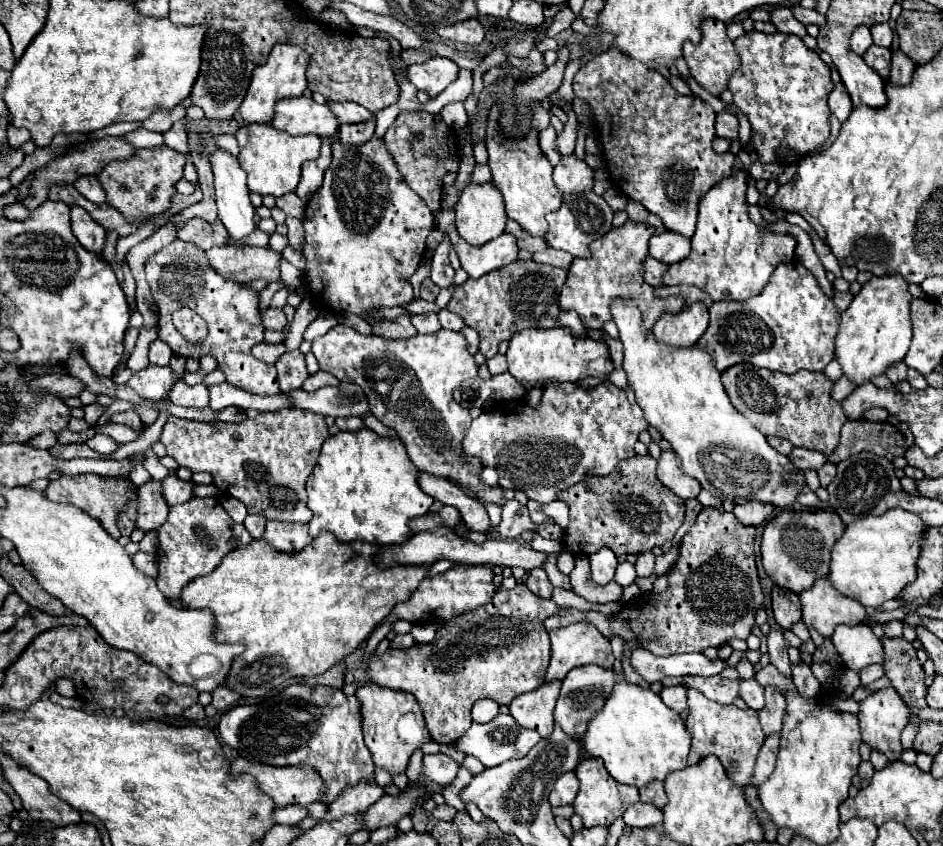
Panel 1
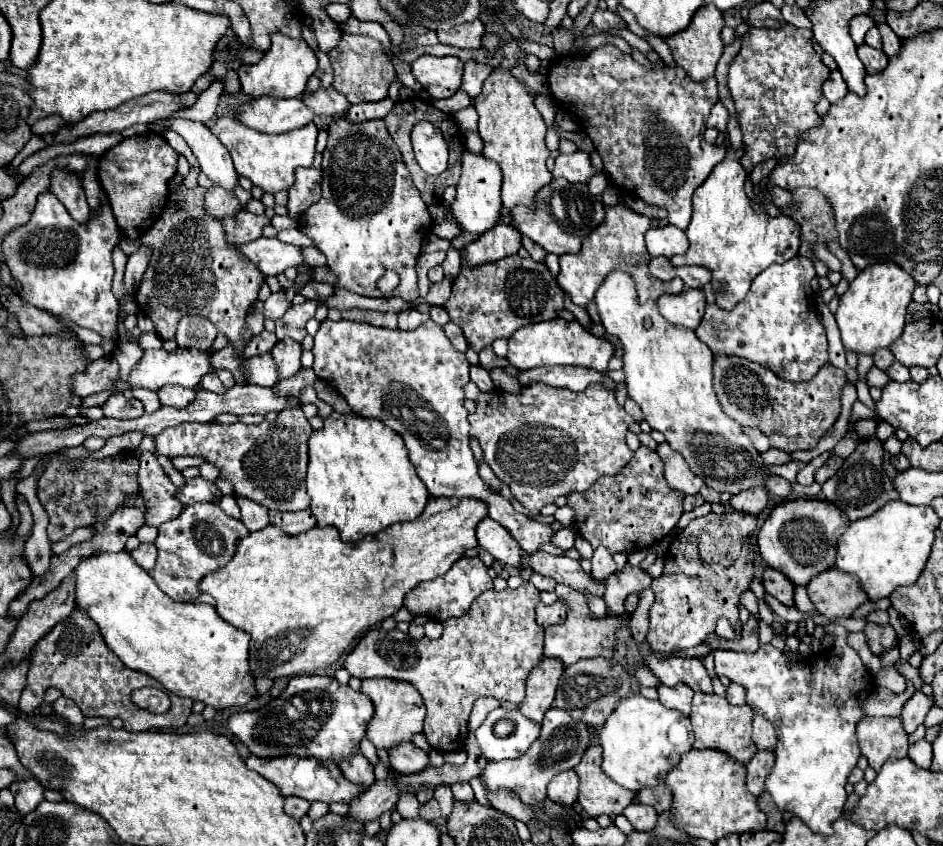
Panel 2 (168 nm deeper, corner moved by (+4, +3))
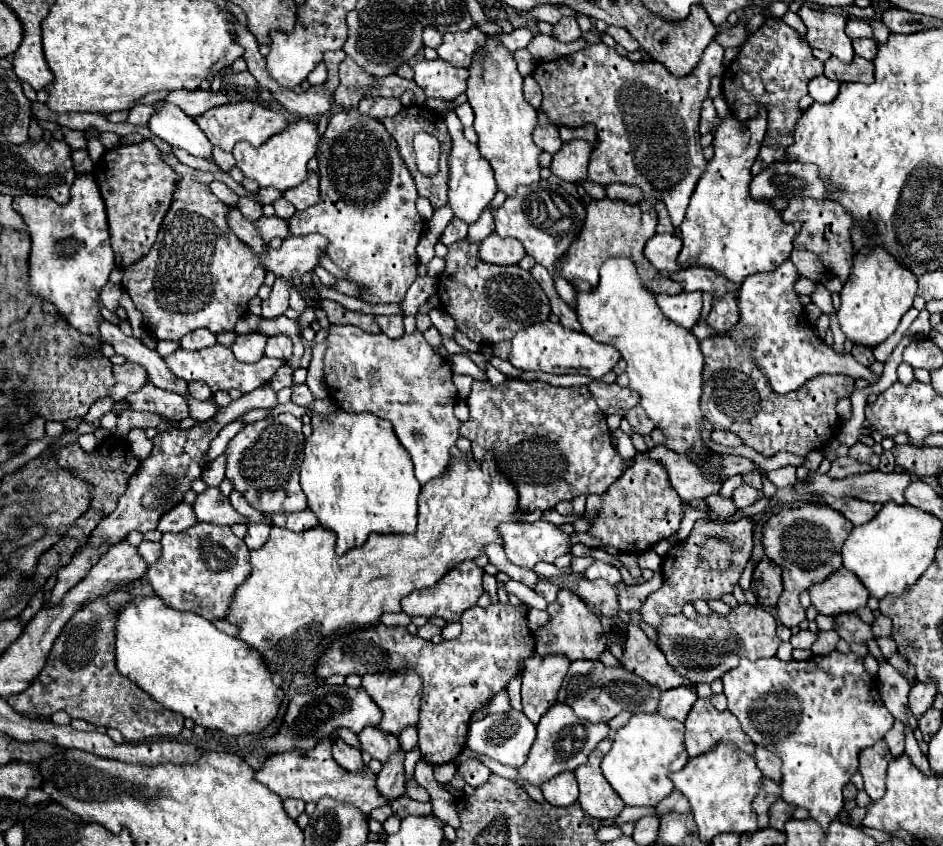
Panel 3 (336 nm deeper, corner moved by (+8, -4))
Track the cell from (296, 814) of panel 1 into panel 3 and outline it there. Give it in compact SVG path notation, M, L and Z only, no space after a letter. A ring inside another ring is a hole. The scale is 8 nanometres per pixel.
M286 799L284 801L284 809L286 809L286 813L292 819L296 819L300 813L304 813L304 801L300 801L300 799Z

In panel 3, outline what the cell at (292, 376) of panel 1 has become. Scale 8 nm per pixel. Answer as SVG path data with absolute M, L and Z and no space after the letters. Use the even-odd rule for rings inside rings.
M286 335L268 337L266 355L268 357L276 357L276 359L284 359L284 361L290 361L290 357L292 357L292 341Z

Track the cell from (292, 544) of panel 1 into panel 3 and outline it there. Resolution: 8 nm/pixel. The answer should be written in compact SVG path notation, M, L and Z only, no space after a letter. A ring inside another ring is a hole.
M304 509L300 513L292 513L292 515L272 515L272 523L278 527L300 533L300 531L308 531L308 529L316 527L318 519L310 509Z

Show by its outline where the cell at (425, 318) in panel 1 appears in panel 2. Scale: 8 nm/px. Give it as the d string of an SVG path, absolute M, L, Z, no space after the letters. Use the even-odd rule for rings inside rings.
M416 308L398 314L398 326L400 326L402 330L416 330L416 328L418 328L420 324L424 324L426 320L430 320L430 316L418 312Z

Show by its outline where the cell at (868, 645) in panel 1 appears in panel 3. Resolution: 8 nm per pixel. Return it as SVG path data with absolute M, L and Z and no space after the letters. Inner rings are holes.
M830 651L828 655L814 655L810 657L808 661L780 661L778 657L770 657L770 659L760 659L760 661L748 661L748 659L742 659L740 665L732 671L728 671L724 677L722 677L722 683L724 683L724 695L728 697L728 711L732 715L738 717L740 721L740 727L742 731L748 735L748 737L760 737L760 747L766 747L770 749L772 753L776 753L780 759L782 759L782 799L786 803L792 803L796 807L804 807L810 811L810 817L816 819L820 823L822 829L826 829L836 817L838 813L842 811L844 807L844 799L842 799L842 787L850 781L850 777L858 771L858 753L870 745L874 745L876 741L880 741L888 729L894 725L894 717L890 715L890 711L884 707L882 703L882 697L880 697L880 691L878 691L878 683L876 679L864 669L862 665L862 657L858 657L856 653L838 653L838 651Z

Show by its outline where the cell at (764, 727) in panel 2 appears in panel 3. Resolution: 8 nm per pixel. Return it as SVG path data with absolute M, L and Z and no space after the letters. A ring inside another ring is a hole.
M756 747L754 757L756 757L756 761L758 761L760 771L762 771L768 779L772 779L772 781L776 781L776 783L780 785L780 779L782 779L782 771L780 771L782 761L780 761L772 751L766 751L766 749L762 749L762 747Z

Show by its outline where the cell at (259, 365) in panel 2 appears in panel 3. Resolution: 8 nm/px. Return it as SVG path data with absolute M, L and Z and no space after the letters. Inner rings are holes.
M216 343L216 345L208 347L208 349L200 349L200 351L178 349L172 355L168 355L164 361L174 371L174 375L184 379L186 383L204 381L204 383L208 383L208 387L214 393L216 391L230 391L230 389L238 389L242 393L250 393L250 391L266 385L272 379L272 375L278 371L278 367L284 365L282 359L270 359L270 357L262 357L256 363L240 363L238 359L234 361L234 355L232 355L230 347L224 347L220 343Z

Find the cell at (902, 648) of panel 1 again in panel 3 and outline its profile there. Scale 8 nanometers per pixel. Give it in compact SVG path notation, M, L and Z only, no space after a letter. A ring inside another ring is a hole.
M848 613L848 615L838 615L834 617L834 631L844 639L846 643L866 643L866 639L874 637L870 631L870 625L864 623L858 615Z

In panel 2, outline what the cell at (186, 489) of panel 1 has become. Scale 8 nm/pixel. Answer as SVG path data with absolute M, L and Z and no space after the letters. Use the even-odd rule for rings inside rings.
M200 476L194 480L186 480L186 484L176 492L176 500L180 500L180 504L184 506L196 502L218 502L220 496L222 492L212 482L206 482Z

